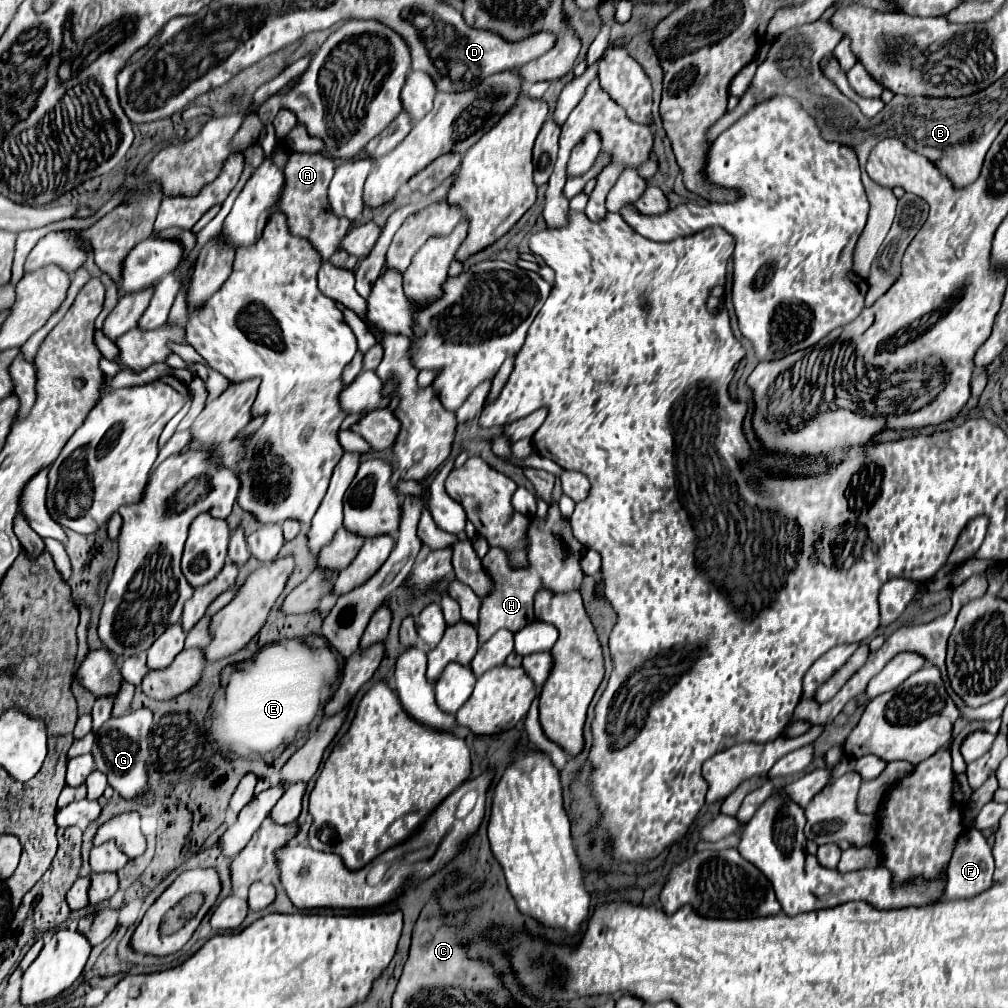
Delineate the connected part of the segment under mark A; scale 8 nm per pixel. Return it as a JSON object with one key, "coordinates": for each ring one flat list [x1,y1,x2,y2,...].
{"coordinates":[[292,152,290,154,290,162,284,168,286,172,286,192,282,194,282,202,280,202,280,210,286,214,288,218,288,226,290,232,296,236,302,236,306,240,312,242,312,246,322,254,324,262,338,250,342,238,348,232,350,220,348,218,336,218,330,210,328,204,328,184,330,178,334,176,334,160,326,158,324,154,298,154]]}

